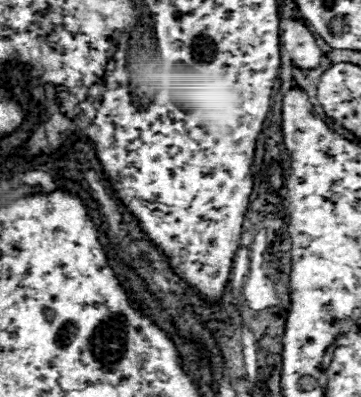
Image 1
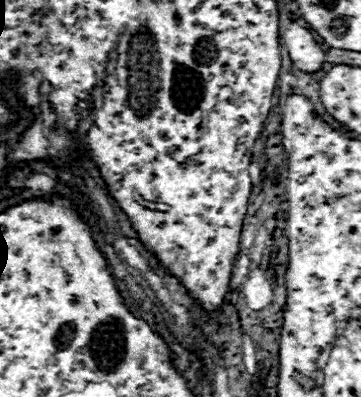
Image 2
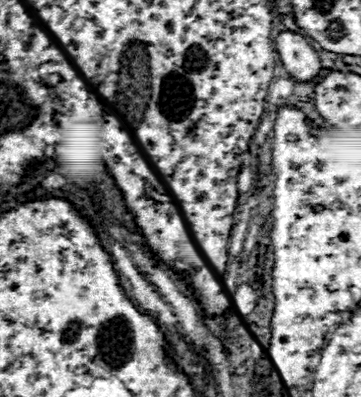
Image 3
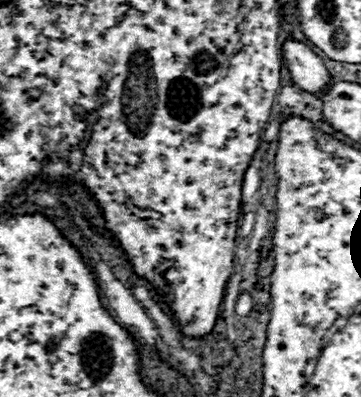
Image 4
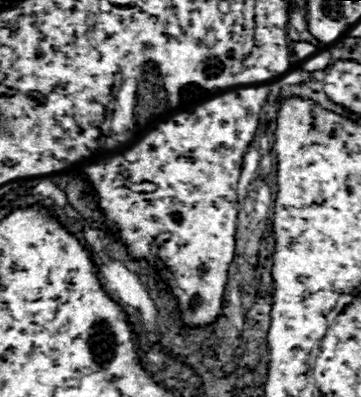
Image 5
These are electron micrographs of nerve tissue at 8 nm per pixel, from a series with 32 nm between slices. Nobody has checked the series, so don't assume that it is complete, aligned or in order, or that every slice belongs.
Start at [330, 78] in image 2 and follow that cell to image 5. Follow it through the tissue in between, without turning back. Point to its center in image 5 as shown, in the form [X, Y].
[358, 88]

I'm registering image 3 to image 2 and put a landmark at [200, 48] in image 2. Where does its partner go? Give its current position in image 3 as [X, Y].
[190, 54]

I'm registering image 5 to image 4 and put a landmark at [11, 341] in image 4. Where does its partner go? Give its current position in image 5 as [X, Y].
[17, 329]

